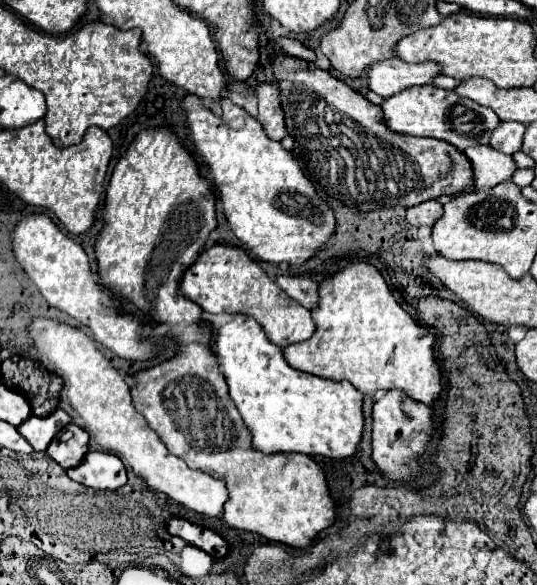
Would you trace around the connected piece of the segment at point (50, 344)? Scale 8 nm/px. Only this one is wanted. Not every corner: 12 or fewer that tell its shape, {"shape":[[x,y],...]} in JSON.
{"shape":[[33,319],[103,451],[179,505],[223,515],[225,483],[167,451],[83,331]]}

